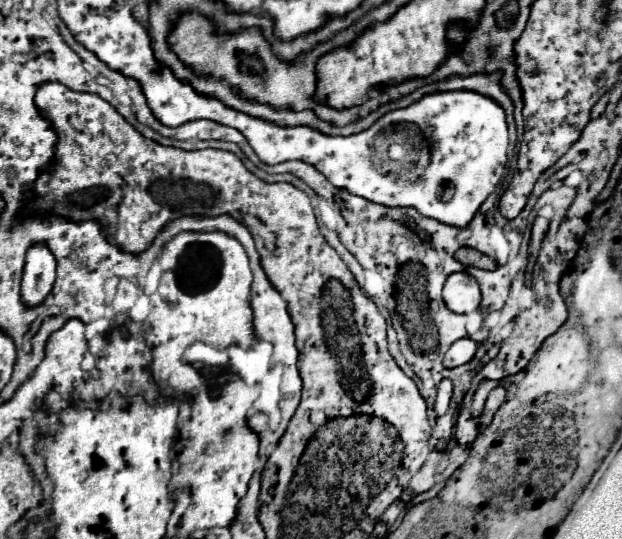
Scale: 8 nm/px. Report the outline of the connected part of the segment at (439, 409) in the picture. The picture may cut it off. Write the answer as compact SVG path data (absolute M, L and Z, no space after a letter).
M442 380L438 386L438 396L436 396L436 404L434 404L434 412L436 416L444 416L448 410L452 398L452 382L450 380Z

